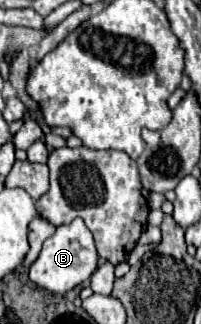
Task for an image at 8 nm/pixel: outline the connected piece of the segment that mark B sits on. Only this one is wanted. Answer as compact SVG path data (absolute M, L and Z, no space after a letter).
M76 218L72 224L58 226L56 232L48 240L44 240L40 256L30 266L30 280L48 292L66 294L74 286L90 280L96 268L98 268L98 254L94 248L92 234L82 222L82 218Z

